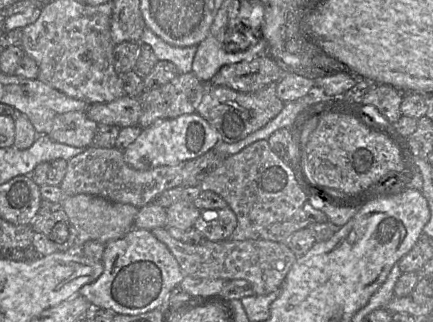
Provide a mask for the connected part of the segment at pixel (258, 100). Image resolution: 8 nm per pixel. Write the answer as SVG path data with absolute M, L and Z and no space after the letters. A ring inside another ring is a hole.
M205 83L196 113L202 116L226 143L235 143L264 127L276 117L284 107L284 102L276 95L277 83L270 83L255 92L238 92L225 86Z

